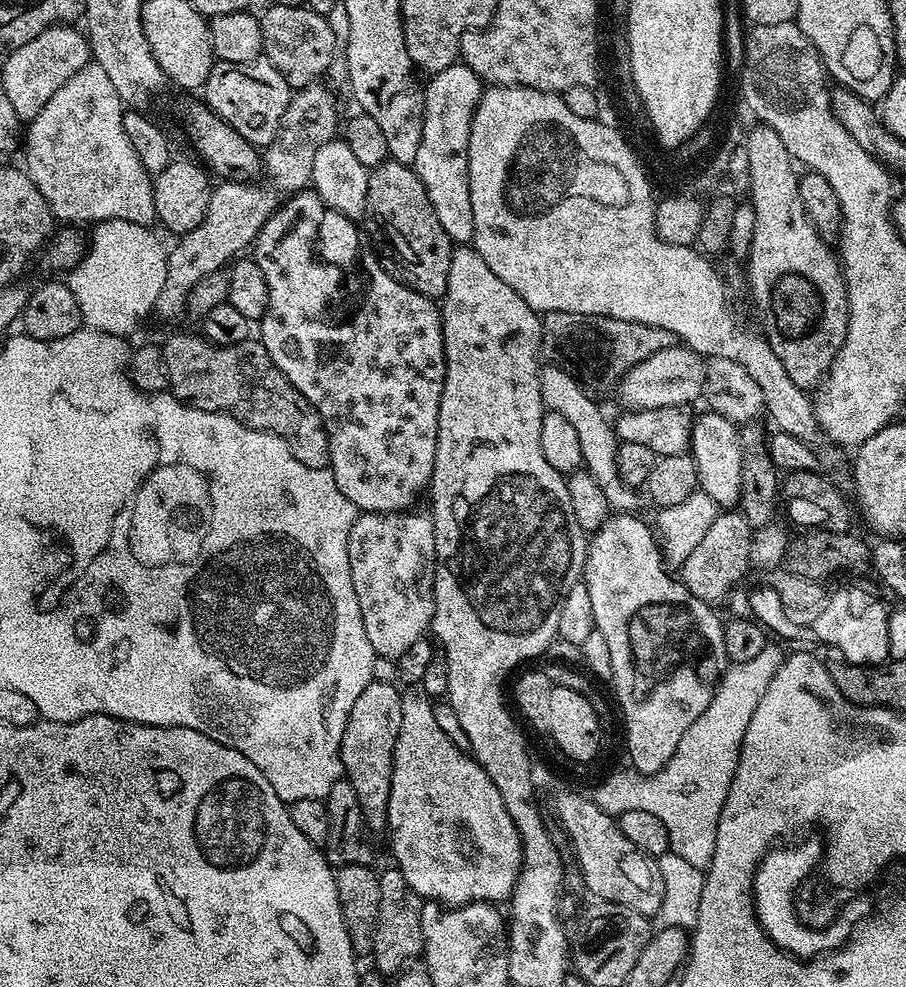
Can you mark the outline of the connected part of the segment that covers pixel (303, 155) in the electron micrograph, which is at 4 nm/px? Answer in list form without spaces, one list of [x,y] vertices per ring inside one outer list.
[[[323,83],[307,84],[304,88],[295,89],[289,95],[288,105],[282,114],[282,122],[269,142],[268,147],[262,152],[262,172],[268,175],[268,184],[276,192],[288,192],[284,194],[300,194],[312,183],[312,167],[314,166],[314,154],[326,142],[337,139],[338,120],[336,124],[336,100],[328,88],[323,88]]]

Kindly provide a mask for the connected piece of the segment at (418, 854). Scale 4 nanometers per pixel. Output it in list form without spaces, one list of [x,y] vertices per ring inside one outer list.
[[[416,686],[400,694],[402,726],[392,759],[392,785],[388,803],[387,831],[392,832],[395,867],[422,898],[441,900],[444,906],[463,906],[477,902],[507,901],[520,877],[524,848],[498,786],[490,782],[486,770],[465,749],[458,748],[434,722],[434,704],[426,690]]]

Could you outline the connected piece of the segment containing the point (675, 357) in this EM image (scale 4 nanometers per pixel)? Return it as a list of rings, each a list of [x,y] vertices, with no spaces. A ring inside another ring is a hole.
[[[687,346],[663,348],[658,350],[658,354],[650,354],[650,358],[638,362],[621,378],[618,393],[621,402],[625,404],[623,407],[637,412],[662,406],[692,406],[704,394],[704,365],[700,353]]]

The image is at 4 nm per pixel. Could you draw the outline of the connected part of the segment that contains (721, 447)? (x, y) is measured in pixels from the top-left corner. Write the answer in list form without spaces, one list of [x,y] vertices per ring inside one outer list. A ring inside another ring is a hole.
[[[704,410],[692,422],[690,455],[696,464],[696,483],[699,491],[714,498],[717,509],[732,510],[739,505],[742,486],[742,446],[740,428],[731,424],[722,414]]]

